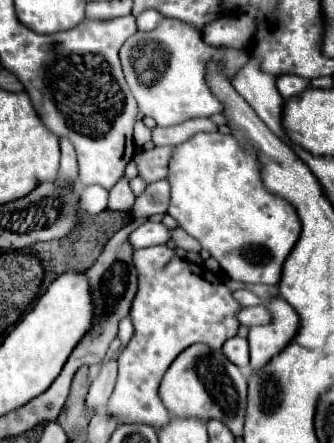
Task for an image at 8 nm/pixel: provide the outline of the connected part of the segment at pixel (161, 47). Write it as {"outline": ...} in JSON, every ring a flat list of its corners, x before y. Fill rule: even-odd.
{"outline":[[163,19,149,33,137,31,135,35,131,35,121,47,119,55,121,55,121,65,123,65,127,85,131,93,135,95,139,113,153,117,159,125,156,127,161,127,161,129,181,125,187,119,209,119,209,115,221,113,223,105,211,95,203,79,205,61,221,59,227,67,229,79,247,61,247,55,239,49,235,51,225,49,225,47,221,49,207,45,201,39,199,29,179,19]]}

